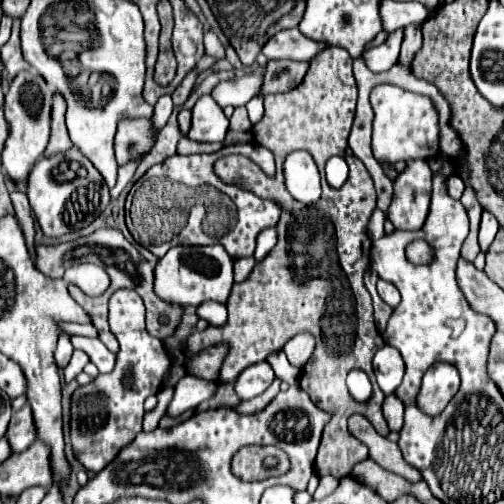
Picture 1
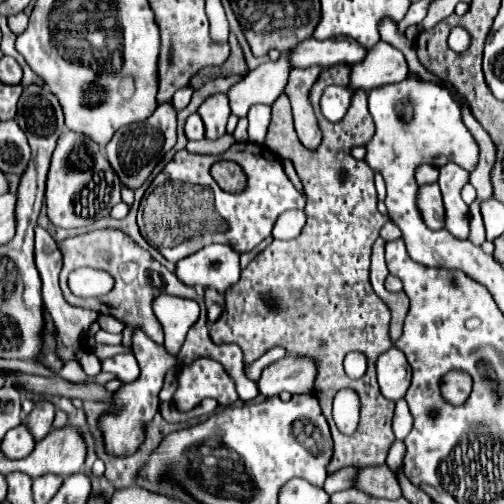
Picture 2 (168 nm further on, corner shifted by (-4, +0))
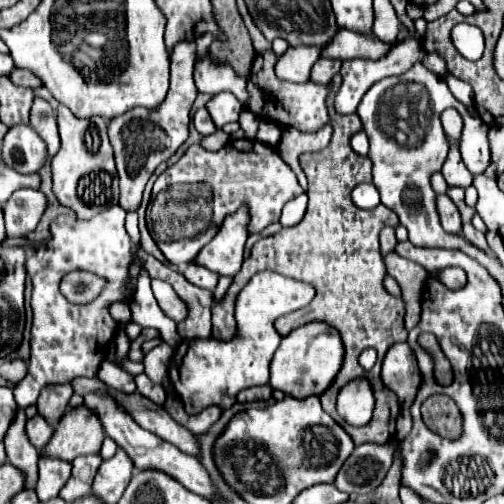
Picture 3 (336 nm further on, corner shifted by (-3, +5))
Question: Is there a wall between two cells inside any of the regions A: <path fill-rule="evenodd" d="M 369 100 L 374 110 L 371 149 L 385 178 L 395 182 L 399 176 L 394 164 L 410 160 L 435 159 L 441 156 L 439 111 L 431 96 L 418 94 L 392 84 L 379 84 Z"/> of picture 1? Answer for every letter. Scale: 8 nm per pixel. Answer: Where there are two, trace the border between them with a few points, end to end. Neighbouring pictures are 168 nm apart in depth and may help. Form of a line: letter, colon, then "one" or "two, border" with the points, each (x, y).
A: one

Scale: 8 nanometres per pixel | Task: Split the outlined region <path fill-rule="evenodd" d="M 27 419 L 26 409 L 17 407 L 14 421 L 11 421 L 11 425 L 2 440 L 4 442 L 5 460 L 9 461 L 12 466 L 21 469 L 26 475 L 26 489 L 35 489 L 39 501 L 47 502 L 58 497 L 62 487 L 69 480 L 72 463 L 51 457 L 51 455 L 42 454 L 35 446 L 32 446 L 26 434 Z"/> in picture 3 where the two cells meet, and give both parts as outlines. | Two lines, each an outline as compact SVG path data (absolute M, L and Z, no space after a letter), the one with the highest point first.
M17 407L14 421L11 421L5 434L5 460L9 461L26 475L26 489L34 489L38 480L38 458L40 451L31 445L26 434L28 416L26 409Z
M40 453L38 458L38 480L34 487L40 502L58 497L69 480L72 463Z

